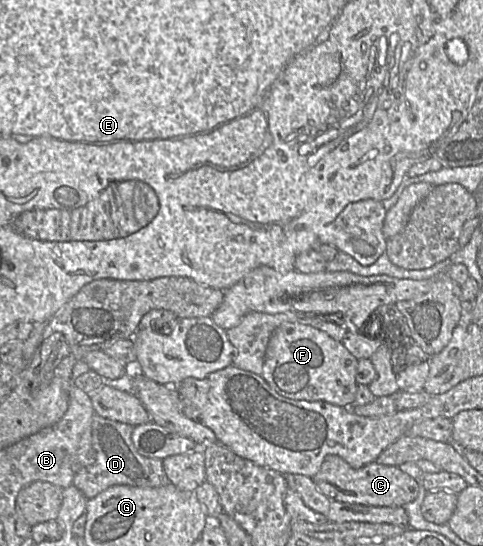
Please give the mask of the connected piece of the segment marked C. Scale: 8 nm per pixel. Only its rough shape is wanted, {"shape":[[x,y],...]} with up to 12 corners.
{"shape":[[328,455],[312,477],[338,502],[403,507],[419,494],[398,466]]}

